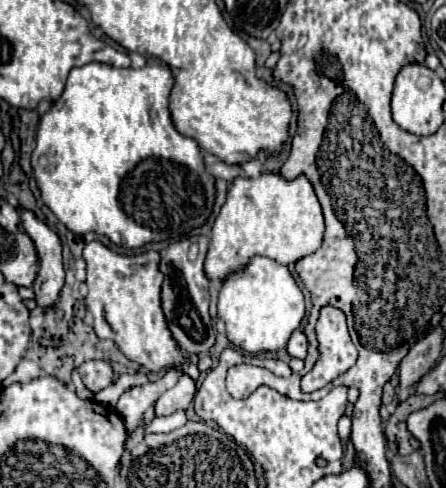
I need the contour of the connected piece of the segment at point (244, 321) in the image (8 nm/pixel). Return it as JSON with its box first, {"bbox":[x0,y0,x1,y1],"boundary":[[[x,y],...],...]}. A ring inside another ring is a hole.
{"bbox":[218,256,304,354],"boundary":[[[254,256],[242,270],[226,276],[220,284],[218,318],[226,324],[228,340],[250,354],[284,348],[290,334],[300,326],[304,312],[304,296],[296,280],[290,270],[276,260]]]}

